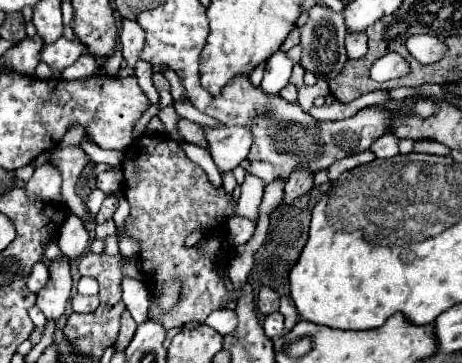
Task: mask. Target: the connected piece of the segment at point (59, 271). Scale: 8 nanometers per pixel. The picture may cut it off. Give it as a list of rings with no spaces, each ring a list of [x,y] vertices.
[[[66,260],[52,262],[50,284],[46,286],[46,290],[38,292],[38,302],[36,302],[36,306],[46,316],[46,320],[56,322],[64,314],[70,298],[70,284],[72,284],[72,276],[70,276],[68,262]]]

